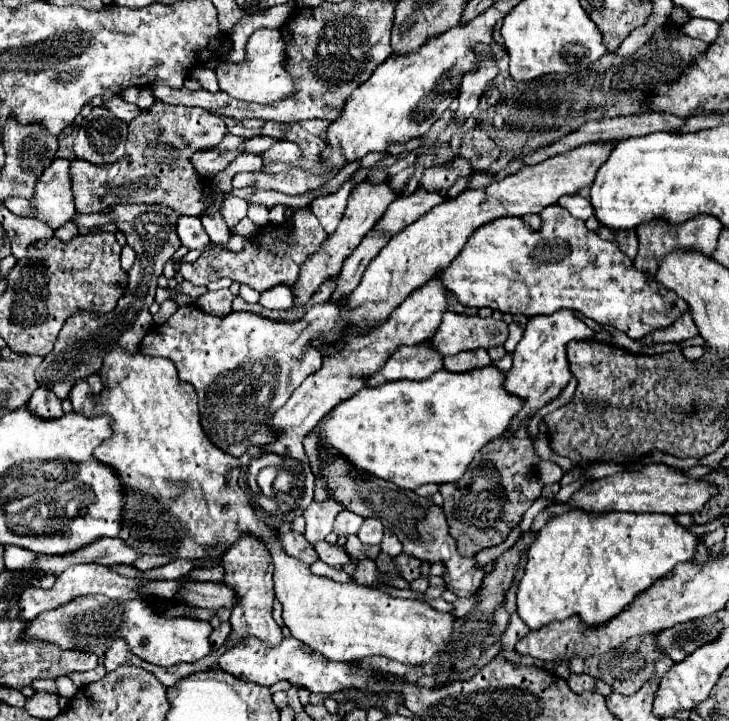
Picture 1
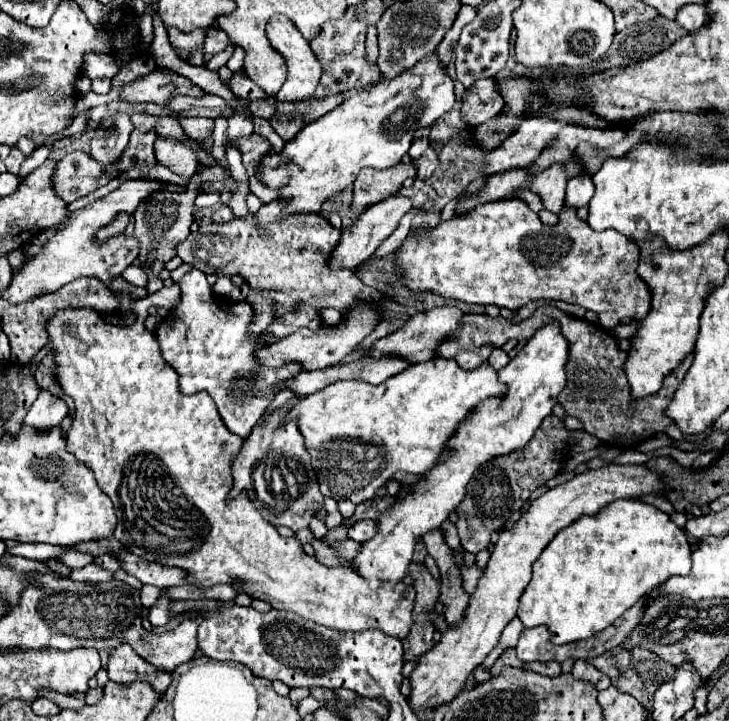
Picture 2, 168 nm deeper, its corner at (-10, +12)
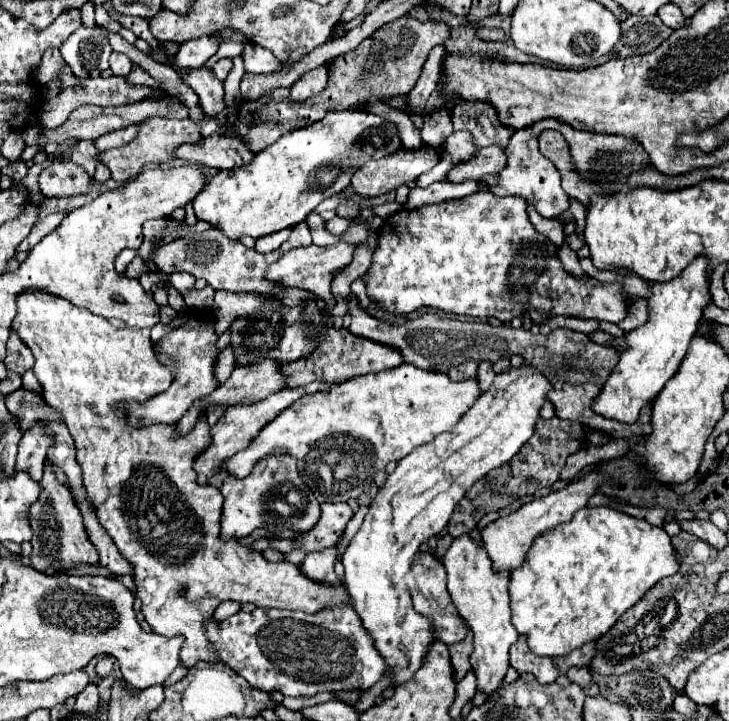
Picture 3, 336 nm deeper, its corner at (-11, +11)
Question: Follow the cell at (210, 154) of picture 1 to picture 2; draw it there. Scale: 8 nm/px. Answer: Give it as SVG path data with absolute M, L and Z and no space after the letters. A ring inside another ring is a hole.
M183 118L181 128L185 130L187 136L199 140L201 144L205 144L205 140L209 138L211 130L215 128L215 120L213 118Z

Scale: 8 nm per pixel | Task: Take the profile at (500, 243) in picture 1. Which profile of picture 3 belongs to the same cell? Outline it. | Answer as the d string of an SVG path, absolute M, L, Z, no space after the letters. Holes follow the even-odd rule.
M472 193L452 201L424 205L420 209L400 209L392 217L386 217L378 229L378 247L374 251L372 267L362 279L370 301L394 315L412 313L420 307L432 307L478 319L496 317L506 323L528 313L534 325L542 325L554 315L620 323L628 311L628 293L622 285L606 283L602 287L592 287L562 269L558 247L532 227L524 199L496 197L492 193Z

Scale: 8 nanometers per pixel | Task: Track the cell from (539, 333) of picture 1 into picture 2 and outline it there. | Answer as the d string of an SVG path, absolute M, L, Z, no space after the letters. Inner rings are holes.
M553 320L551 324L539 328L517 352L517 356L499 370L499 380L509 386L505 398L500 401L489 398L478 404L475 412L461 422L459 432L455 432L449 442L449 452L453 456L429 470L421 482L413 484L413 494L397 498L395 506L379 518L379 534L365 542L361 554L355 556L357 574L367 578L373 588L377 588L381 582L399 582L407 574L415 542L425 532L439 528L443 520L449 518L449 514L459 506L473 472L493 456L523 448L541 422L553 412L557 396L567 384L567 360L569 344L559 332L559 324Z

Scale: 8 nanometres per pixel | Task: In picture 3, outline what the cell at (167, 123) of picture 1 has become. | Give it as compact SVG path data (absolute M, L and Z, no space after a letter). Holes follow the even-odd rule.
M54 159L38 175L38 185L46 197L70 197L86 193L92 185L92 179L70 159Z

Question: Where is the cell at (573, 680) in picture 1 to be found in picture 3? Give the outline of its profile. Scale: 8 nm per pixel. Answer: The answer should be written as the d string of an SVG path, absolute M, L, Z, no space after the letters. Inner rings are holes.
M572 667L572 669L566 673L566 677L568 677L572 683L578 683L578 685L584 689L586 695L592 695L592 697L598 695L598 685L592 681L592 675L590 675L590 671L588 671L586 667Z

